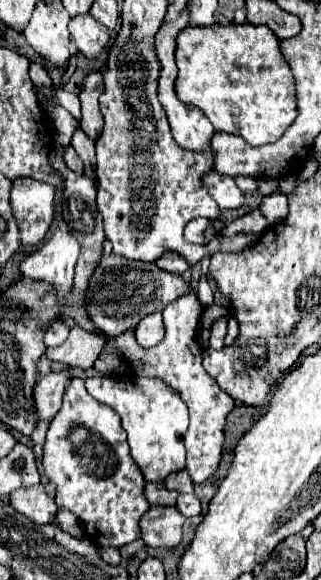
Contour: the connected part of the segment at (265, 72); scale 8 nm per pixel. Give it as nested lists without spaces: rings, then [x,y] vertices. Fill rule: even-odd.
[[[213,25],[213,27],[187,27],[177,37],[177,97],[183,103],[201,109],[217,131],[241,135],[249,145],[259,147],[277,141],[297,117],[297,97],[293,73],[285,61],[279,39],[265,25]]]

